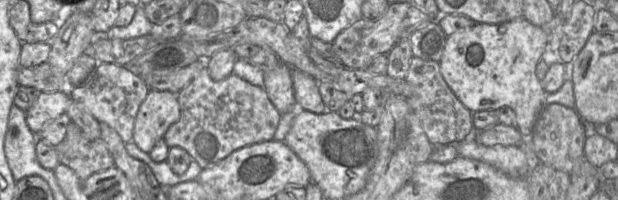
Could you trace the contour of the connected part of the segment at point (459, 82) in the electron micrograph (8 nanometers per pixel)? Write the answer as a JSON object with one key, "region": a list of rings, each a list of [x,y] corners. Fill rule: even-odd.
{"region":[[[521,17],[500,24],[477,23],[448,36],[443,55],[439,61],[441,74],[462,104],[471,112],[498,110],[509,106],[516,114],[516,128],[520,134],[531,136],[532,129],[541,110],[547,93],[536,75],[536,67],[547,49],[550,36],[564,19],[555,17],[544,26],[536,26]]]}

